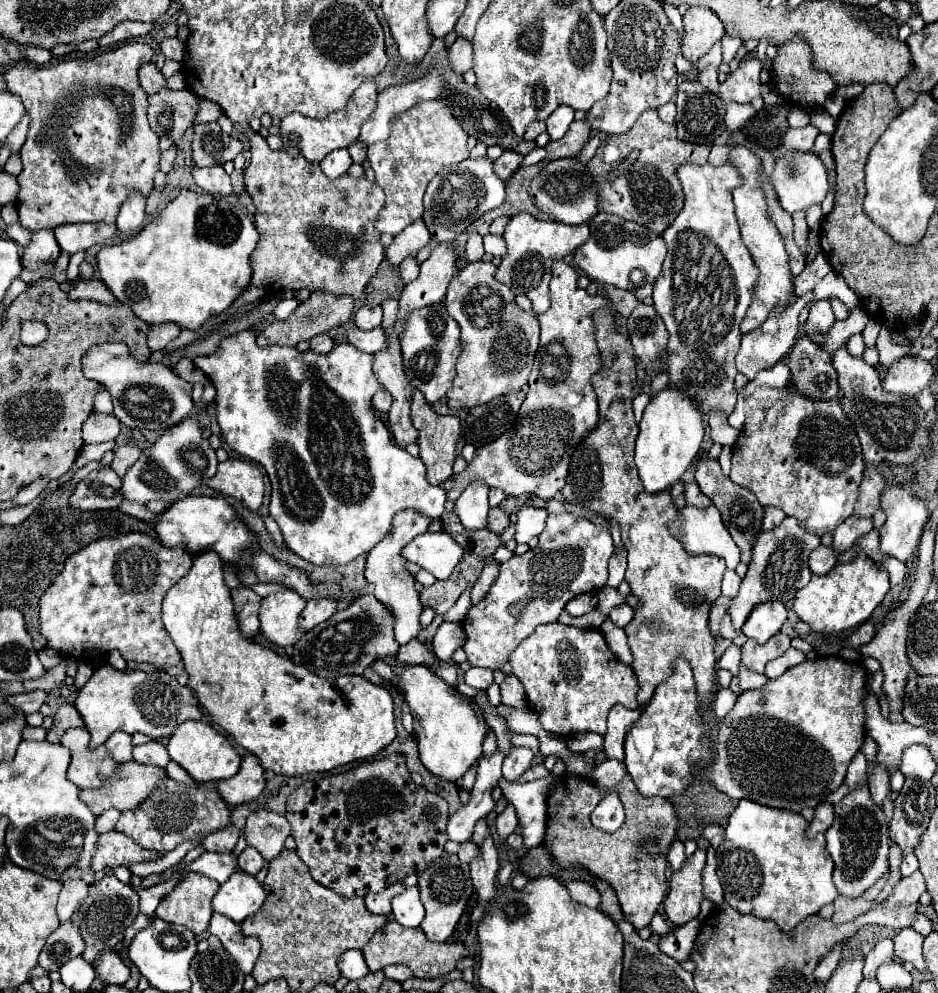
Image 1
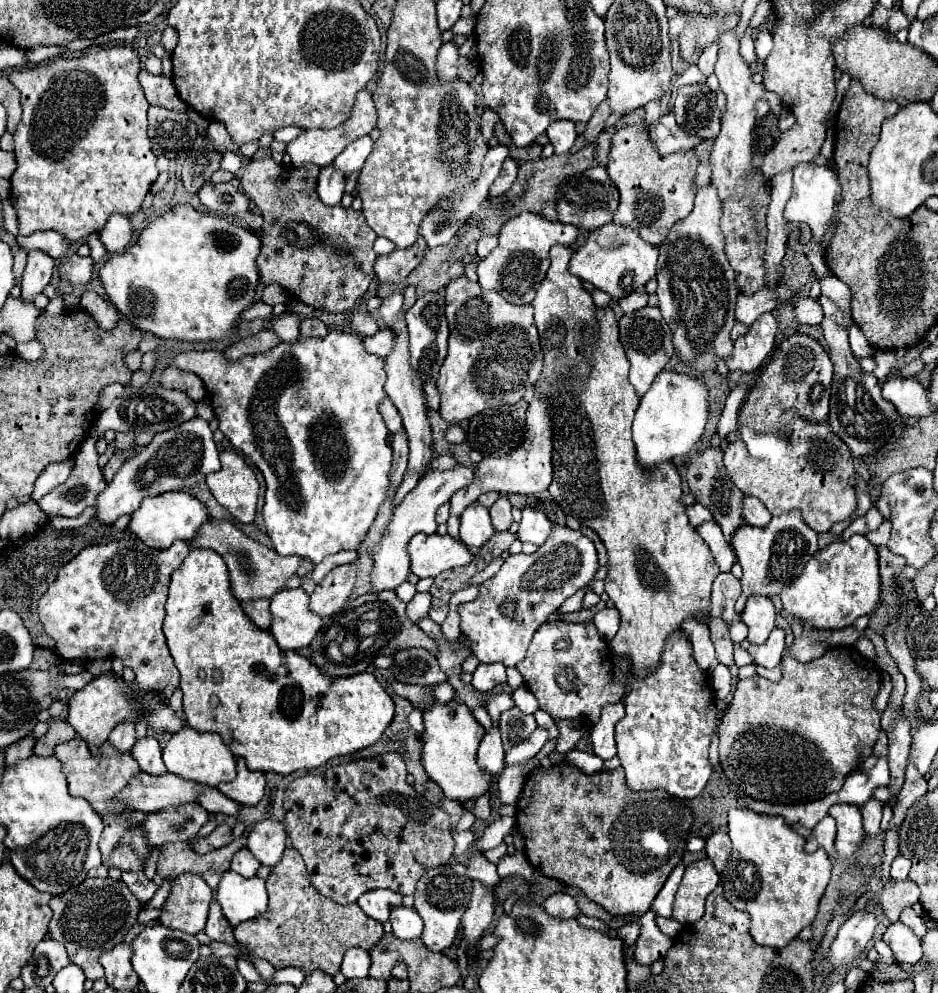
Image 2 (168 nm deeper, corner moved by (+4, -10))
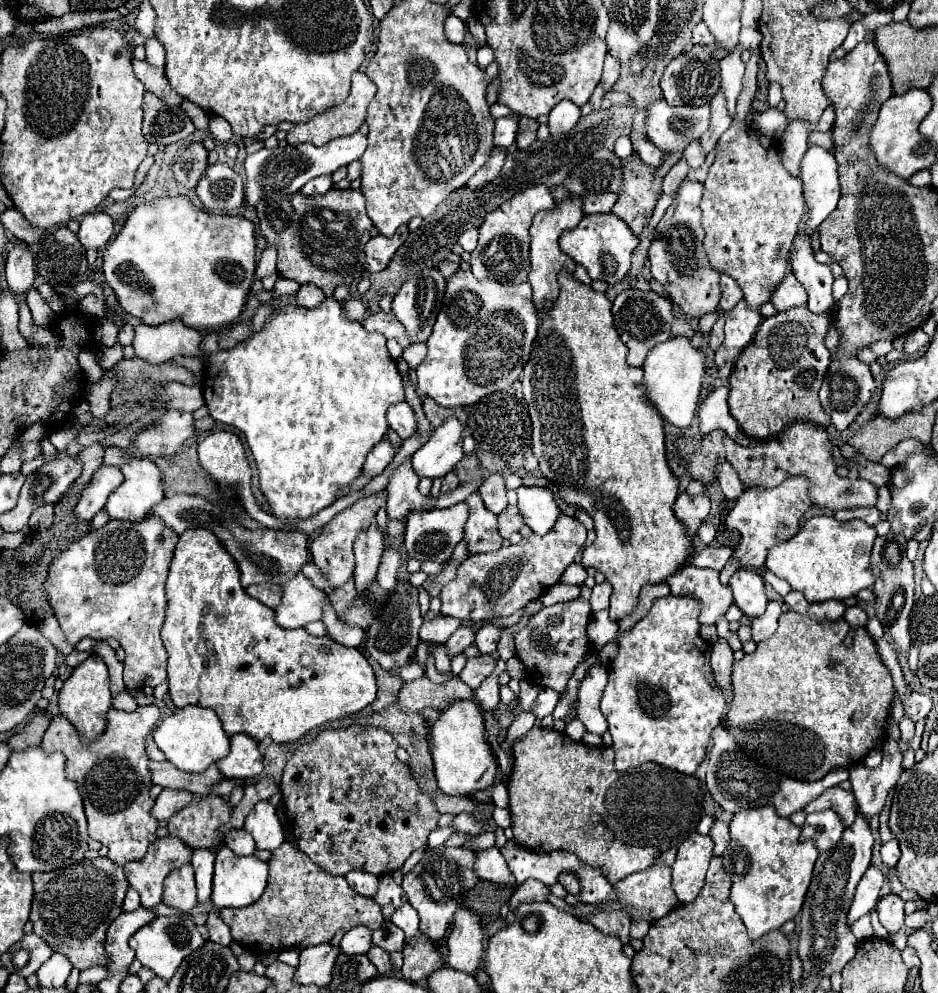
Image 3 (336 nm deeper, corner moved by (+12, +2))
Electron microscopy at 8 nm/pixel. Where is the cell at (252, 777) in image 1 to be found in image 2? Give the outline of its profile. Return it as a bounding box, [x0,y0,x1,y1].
[216,758,266,806]

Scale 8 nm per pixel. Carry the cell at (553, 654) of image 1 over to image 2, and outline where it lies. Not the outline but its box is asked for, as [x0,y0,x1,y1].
[516,620,626,724]

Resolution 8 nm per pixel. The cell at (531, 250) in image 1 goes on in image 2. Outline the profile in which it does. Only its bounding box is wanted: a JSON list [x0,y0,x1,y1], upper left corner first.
[476,212,578,304]

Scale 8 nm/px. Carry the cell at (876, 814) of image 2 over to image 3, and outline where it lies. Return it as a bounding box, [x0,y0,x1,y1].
[798,814,872,976]

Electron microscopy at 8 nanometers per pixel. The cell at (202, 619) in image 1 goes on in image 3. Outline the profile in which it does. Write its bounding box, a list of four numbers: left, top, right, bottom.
[162,530,376,744]

